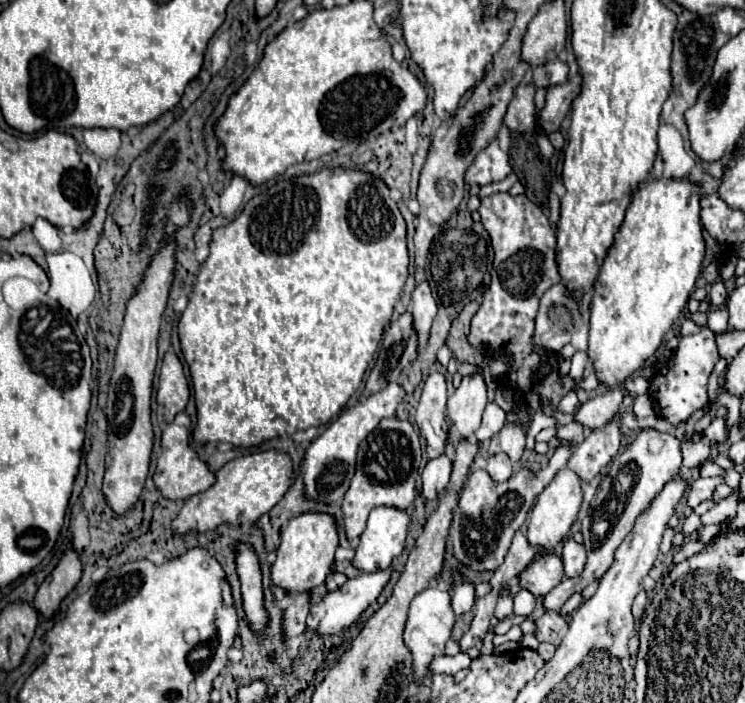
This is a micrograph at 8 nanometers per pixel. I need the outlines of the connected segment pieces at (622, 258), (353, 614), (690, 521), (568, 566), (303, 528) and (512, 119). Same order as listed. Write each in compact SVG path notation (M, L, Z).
M647 179L633 195L633 201L625 213L625 221L619 227L601 273L593 285L595 293L591 301L587 355L599 383L609 389L629 379L651 355L655 355L663 343L665 333L673 327L687 305L695 281L701 275L701 263L705 255L703 227L699 221L699 197L699 189L693 183L675 179Z
M389 571L359 573L357 577L345 581L337 591L323 597L323 607L327 609L319 623L309 629L311 635L331 637L347 629L355 619L379 597L381 589L389 581Z
M691 513L689 516L685 518L685 520L686 521L684 522L682 528L682 532L686 538L684 543L688 541L687 538L691 535L698 534L698 529L702 527L700 517L695 513Z
M571 537L565 541L561 551L561 561L567 577L577 577L585 567L585 547L581 543L575 543Z
M309 513L293 517L281 531L281 545L277 549L277 561L271 567L273 585L285 589L287 593L307 593L317 585L325 583L325 577L333 565L333 555L339 537L333 517L325 513Z
M521 83L515 89L515 95L507 107L507 113L503 117L503 123L507 125L509 131L513 133L533 133L535 131L535 121L537 121L537 111L535 111L535 87L531 83Z

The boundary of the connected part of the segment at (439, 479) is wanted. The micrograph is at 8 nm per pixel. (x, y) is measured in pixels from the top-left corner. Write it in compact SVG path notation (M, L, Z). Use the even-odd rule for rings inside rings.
M447 455L431 459L423 469L423 489L421 489L423 499L429 499L429 501L437 499L441 491L445 491L451 471L453 471L453 463Z

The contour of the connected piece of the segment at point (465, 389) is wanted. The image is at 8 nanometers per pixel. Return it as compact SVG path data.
M481 375L463 377L461 385L447 401L447 443L457 445L461 439L473 439L481 425L481 415L487 405L487 387Z

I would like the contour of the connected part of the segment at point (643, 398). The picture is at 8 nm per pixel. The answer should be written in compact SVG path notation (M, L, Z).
M639 395L639 397L635 397L635 401L633 401L633 413L635 413L635 417L639 417L639 419L649 417L649 415L655 413L649 395Z

